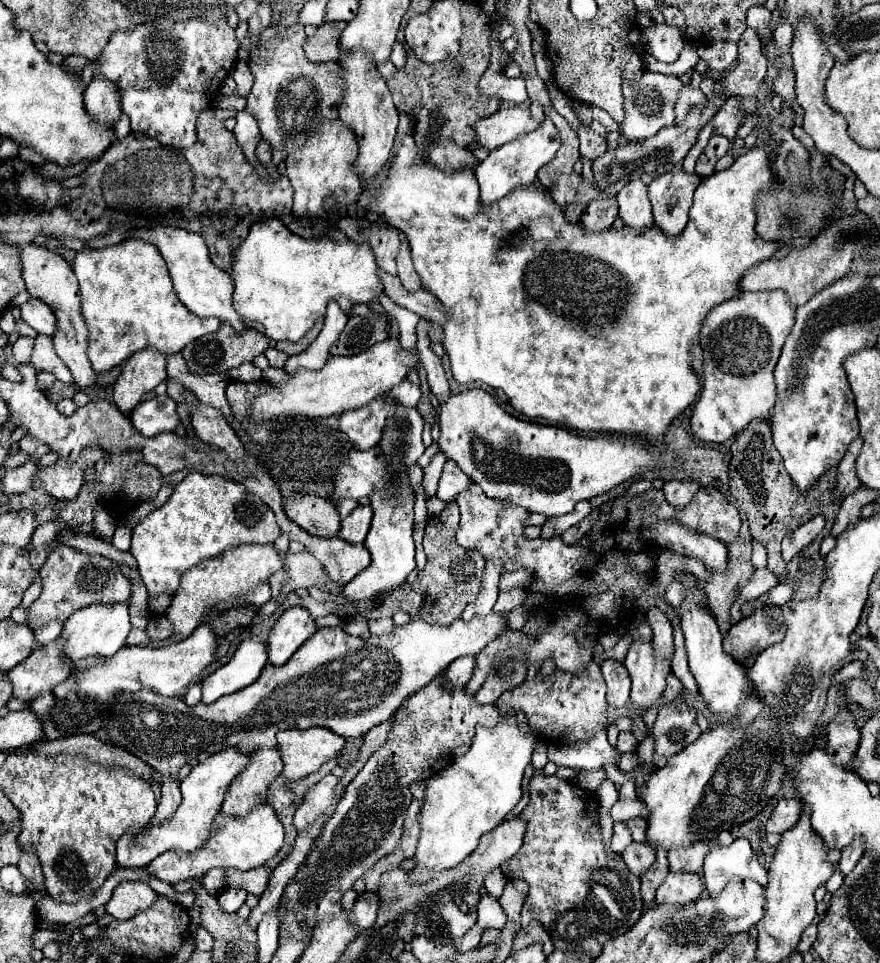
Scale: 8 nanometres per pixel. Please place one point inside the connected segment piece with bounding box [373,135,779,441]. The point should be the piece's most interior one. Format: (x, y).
(602, 341)

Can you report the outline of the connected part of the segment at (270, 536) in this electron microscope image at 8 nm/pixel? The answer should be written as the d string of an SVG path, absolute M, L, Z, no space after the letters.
M189 473L181 483L175 485L173 495L167 503L155 511L151 511L135 529L133 529L133 543L131 555L137 559L139 573L143 583L151 595L173 595L179 587L181 575L197 565L203 559L211 559L221 555L225 549L241 545L241 543L273 543L281 535L281 529L275 523L273 511L253 493L243 491L243 487L231 479L223 479L221 475L203 475L203 473Z

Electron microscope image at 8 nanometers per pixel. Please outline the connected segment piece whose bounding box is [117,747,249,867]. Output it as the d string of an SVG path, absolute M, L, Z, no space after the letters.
M227 747L225 751L219 751L205 759L203 763L195 765L191 773L181 781L183 789L183 801L173 815L173 819L167 819L165 823L151 827L151 829L141 829L139 833L125 833L117 841L117 865L121 867L145 867L151 863L155 857L159 857L165 851L193 851L209 839L211 829L213 829L213 819L221 809L221 803L225 799L225 793L231 785L231 781L245 769L249 763L249 753L241 753L237 747Z

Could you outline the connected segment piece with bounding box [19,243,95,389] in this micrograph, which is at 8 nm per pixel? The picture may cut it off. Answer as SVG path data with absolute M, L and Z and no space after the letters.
M19 245L21 249L21 263L23 263L23 279L27 283L27 291L31 297L37 297L45 301L49 307L53 307L57 317L57 329L53 335L53 347L59 359L69 367L69 371L75 377L75 383L85 389L95 383L95 371L91 369L91 361L87 357L87 323L81 315L81 301L79 301L79 283L73 275L73 269L69 263L57 255L55 251L49 251L41 245Z

